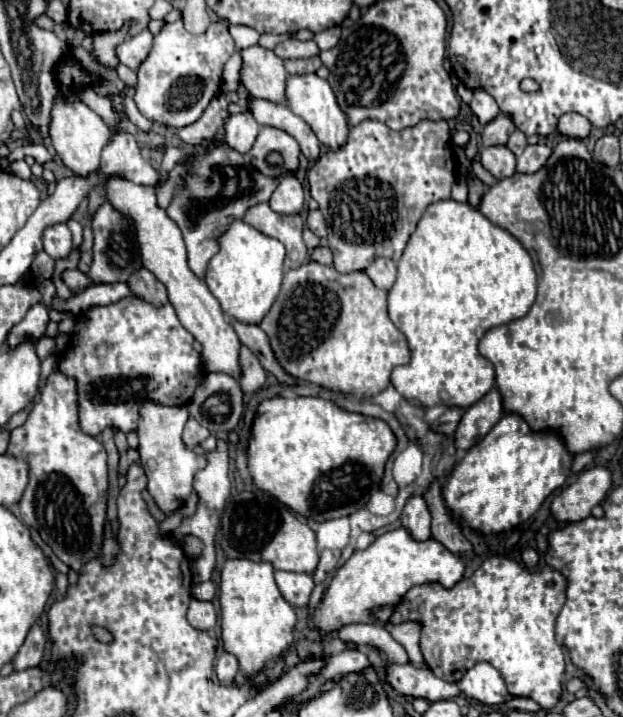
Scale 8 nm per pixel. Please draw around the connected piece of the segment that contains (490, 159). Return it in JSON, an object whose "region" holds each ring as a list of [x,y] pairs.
{"region":[[[490,146],[480,152],[482,166],[496,178],[504,180],[516,172],[516,158],[506,146]]]}

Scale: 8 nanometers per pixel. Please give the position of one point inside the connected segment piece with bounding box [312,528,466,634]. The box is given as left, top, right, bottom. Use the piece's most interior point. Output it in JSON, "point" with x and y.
{"point":[379,576]}

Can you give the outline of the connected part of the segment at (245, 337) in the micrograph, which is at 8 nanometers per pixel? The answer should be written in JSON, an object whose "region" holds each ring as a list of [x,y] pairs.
{"region":[[[232,320],[232,326],[234,326],[234,332],[238,332],[238,338],[244,346],[248,346],[260,360],[260,364],[264,366],[264,370],[272,372],[280,382],[286,382],[286,384],[294,384],[296,380],[292,380],[282,368],[280,364],[276,362],[270,346],[268,346],[268,336],[260,330],[260,326],[248,326],[244,322],[238,322],[238,320]]]}

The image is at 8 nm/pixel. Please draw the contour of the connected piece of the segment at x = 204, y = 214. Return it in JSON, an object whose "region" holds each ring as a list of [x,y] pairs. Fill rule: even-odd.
{"region":[[[226,144],[212,152],[204,152],[202,148],[194,152],[194,174],[186,176],[184,186],[176,192],[166,210],[182,230],[188,248],[188,266],[198,278],[204,278],[206,264],[212,254],[216,254],[216,238],[228,228],[228,218],[242,218],[252,206],[268,202],[280,180],[282,178],[276,178],[276,182],[272,182],[270,178],[264,178],[264,174],[246,162],[242,154],[228,150]],[[204,178],[210,178],[212,182],[204,182]]]}

